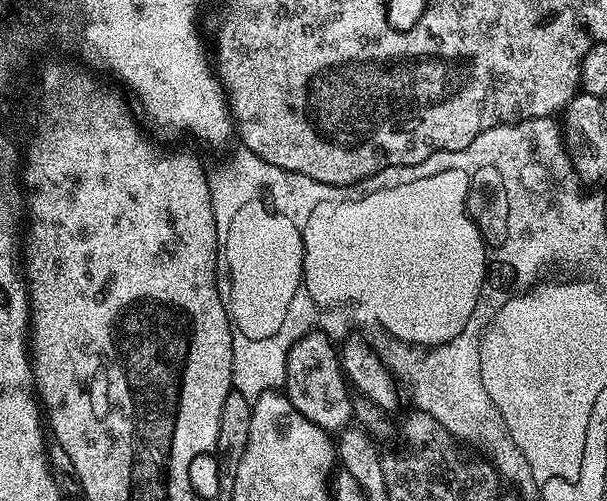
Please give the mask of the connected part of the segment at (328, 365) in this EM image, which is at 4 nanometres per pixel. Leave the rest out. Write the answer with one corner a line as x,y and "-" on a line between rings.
316,328
289,349
283,393
299,413
311,420
311,424
324,430
340,432
353,418
353,398
345,371
341,369
338,347
334,339

